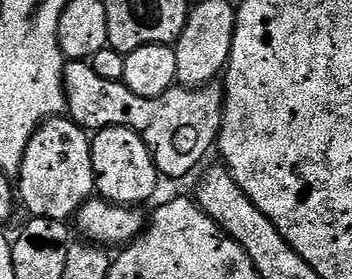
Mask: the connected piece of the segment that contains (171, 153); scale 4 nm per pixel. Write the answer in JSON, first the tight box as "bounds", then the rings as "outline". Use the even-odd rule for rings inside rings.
{"bounds":[62,60,224,180],"outline":[[[71,60],[63,67],[62,85],[66,91],[66,112],[69,119],[91,133],[102,128],[124,126],[136,134],[140,134],[148,150],[154,155],[159,177],[170,180],[182,180],[189,172],[198,168],[198,163],[217,145],[218,135],[222,129],[222,106],[224,92],[217,83],[207,84],[205,88],[184,88],[175,86],[156,98],[144,98],[132,90],[121,80],[108,82],[105,78],[96,78],[96,70],[85,60]]]}

